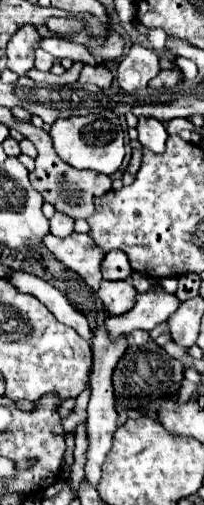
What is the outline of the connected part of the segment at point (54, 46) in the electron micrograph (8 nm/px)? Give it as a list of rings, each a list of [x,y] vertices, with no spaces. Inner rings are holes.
[[[48,37],[48,39],[42,39],[40,47],[44,51],[48,51],[52,57],[56,59],[72,59],[72,61],[80,61],[84,65],[104,65],[104,63],[98,63],[94,59],[94,55],[84,47],[84,45],[78,45],[74,41],[68,41],[68,39],[58,39],[58,37]]]

